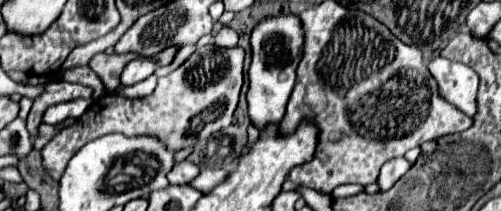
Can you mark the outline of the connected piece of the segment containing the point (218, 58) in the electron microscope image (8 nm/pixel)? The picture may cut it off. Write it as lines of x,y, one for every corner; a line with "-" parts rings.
206,44
198,48
188,62
178,70
158,80
158,86
152,94
144,98
122,98
116,94
104,94
92,102
92,106
76,120
72,126
62,128
44,148
42,158
44,166
54,180
60,180
68,160
90,140
104,136
108,132
122,132
126,136
156,136
168,142
168,148
180,150
196,144
198,140
208,138
210,134
230,126
240,88
242,88
242,64
244,50
236,48
218,48

